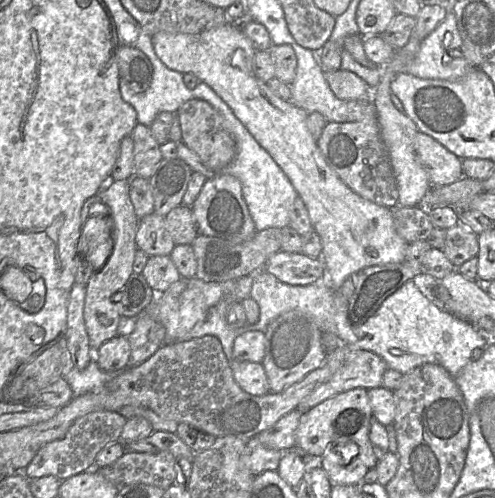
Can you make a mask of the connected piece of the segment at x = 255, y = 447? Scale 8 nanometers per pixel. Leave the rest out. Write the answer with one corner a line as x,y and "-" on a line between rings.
253,436
246,441
242,463
256,477
264,471
277,471
283,452
265,447

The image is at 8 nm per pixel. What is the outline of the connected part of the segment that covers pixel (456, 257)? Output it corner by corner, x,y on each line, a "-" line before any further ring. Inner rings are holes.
458,223
446,230
445,245
442,251
457,269
464,262
477,257
478,235

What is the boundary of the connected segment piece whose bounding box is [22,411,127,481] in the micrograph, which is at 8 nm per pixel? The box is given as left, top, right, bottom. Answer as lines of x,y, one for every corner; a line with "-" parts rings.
116,411
90,412
75,420
62,439
43,445
22,473
29,480
52,475
62,481
93,469
97,454
107,445
120,441
126,421
127,418

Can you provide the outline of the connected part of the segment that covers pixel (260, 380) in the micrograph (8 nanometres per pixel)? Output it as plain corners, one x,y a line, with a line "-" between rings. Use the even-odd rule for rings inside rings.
233,360
230,363
234,380
247,393
261,396
270,392
262,363

